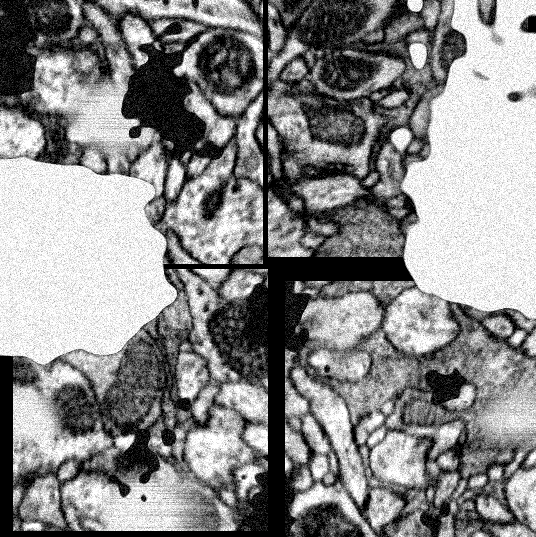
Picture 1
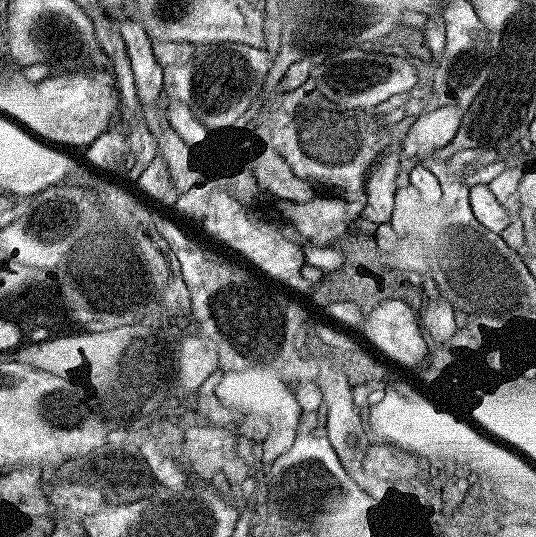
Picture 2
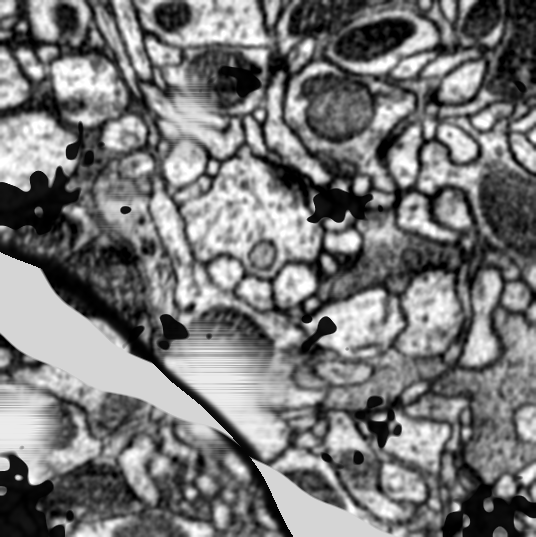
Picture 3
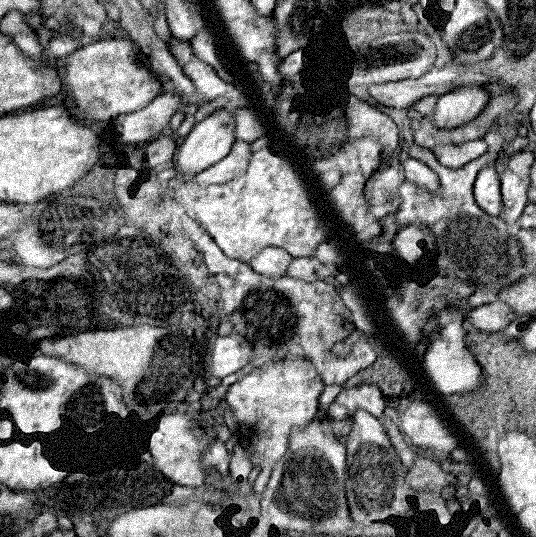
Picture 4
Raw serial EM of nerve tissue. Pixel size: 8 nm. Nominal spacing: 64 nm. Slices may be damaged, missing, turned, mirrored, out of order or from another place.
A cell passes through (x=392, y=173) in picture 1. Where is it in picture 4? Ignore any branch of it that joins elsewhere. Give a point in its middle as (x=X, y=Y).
(x=385, y=204)

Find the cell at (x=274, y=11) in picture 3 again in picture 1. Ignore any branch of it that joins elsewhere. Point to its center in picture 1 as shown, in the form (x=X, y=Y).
(x=273, y=21)

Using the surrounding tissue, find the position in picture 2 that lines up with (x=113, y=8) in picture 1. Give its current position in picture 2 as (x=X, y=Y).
(x=126, y=34)

